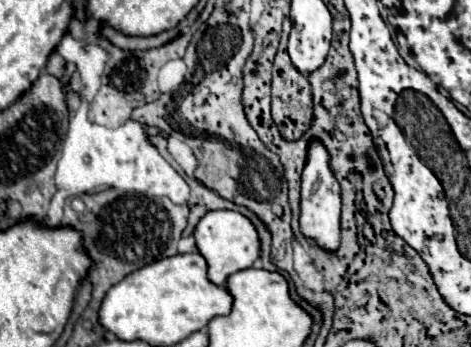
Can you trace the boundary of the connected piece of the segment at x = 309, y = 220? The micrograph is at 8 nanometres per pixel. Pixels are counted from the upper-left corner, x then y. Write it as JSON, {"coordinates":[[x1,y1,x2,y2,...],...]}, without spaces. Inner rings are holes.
{"coordinates":[[319,138,309,140,307,162,301,174,301,232,315,244,327,250,339,246,339,212,341,212,341,188,331,168,331,156]]}

